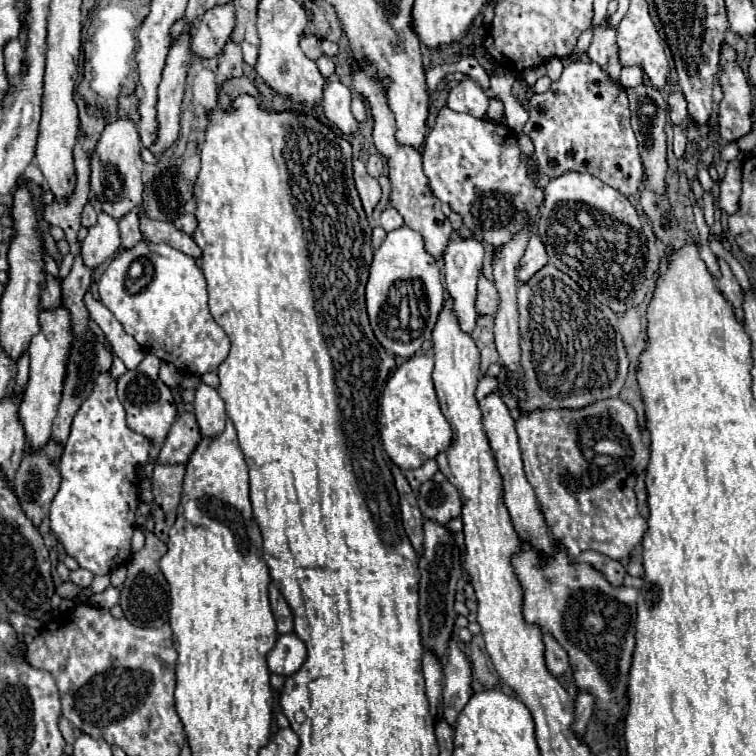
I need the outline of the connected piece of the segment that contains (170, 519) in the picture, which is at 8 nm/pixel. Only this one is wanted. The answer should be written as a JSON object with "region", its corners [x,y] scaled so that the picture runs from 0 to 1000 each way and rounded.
{"region":[[[205,615],[202,623],[202,657],[205,657],[205,676],[202,689],[205,700],[202,705],[221,716],[224,700],[231,692],[234,684],[234,668],[239,660],[239,644],[245,631],[245,615]]]}

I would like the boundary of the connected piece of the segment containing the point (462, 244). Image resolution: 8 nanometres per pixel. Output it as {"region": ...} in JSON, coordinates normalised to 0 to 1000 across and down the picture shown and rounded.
{"region":[[[628,316],[594,319],[591,332],[589,332],[586,364],[589,364],[591,388],[599,396],[599,414],[610,430],[610,438],[615,438],[615,440],[623,440],[628,435],[628,422],[631,422],[628,385],[631,385],[631,369],[636,364],[636,348],[639,348],[639,324],[634,319],[628,319]]]}

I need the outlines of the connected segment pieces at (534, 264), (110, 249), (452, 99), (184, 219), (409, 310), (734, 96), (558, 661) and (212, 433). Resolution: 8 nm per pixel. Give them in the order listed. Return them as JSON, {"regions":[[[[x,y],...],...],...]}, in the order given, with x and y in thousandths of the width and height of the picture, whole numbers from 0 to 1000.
{"regions":[[[[702,311],[700,324],[697,324],[697,329],[694,329],[694,337],[689,340],[684,364],[687,364],[689,372],[697,372],[697,369],[702,369],[713,356],[718,356],[724,348],[726,348],[726,340],[724,340],[721,327],[716,324],[716,316],[713,316],[710,311]]],[[[134,279],[128,298],[118,303],[118,311],[107,324],[112,351],[118,353],[134,351],[139,343],[149,340],[157,332],[157,327],[160,327],[157,292]]],[[[623,104],[607,107],[594,120],[594,131],[591,131],[594,144],[599,144],[604,149],[620,149],[626,155],[639,155],[644,147],[644,136],[647,136],[647,128]]],[[[239,284],[234,292],[231,292],[231,300],[242,308],[255,308],[261,303],[261,290],[255,284]]],[[[536,298],[515,306],[493,337],[485,372],[485,414],[501,454],[528,472],[544,472],[565,448],[570,448],[586,403],[589,380],[583,348],[562,332],[557,308]]],[[[956,57],[956,67],[954,67],[951,110],[956,115],[959,128],[951,136],[948,165],[951,165],[954,187],[964,192],[978,187],[983,179],[993,173],[996,128],[993,128],[988,102],[983,99],[980,89],[972,81],[972,67],[962,57]]],[[[726,837],[718,840],[718,848],[721,848],[721,874],[724,874],[726,888],[729,888],[734,896],[739,896],[739,893],[745,893],[747,888],[753,888],[753,885],[755,885],[753,866],[750,866],[747,858],[739,853],[739,848],[737,848],[731,840],[726,840]]],[[[263,509],[258,517],[258,552],[269,578],[290,578],[298,567],[298,533],[282,512]]]]}

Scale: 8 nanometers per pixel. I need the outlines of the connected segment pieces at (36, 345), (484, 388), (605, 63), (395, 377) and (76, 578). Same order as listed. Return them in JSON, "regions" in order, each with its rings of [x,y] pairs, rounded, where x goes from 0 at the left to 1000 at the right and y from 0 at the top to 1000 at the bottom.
{"regions":[[[[86,401],[60,409],[52,406],[52,433],[54,438],[44,443],[38,456],[38,472],[41,472],[41,493],[38,504],[30,520],[28,533],[28,557],[36,575],[36,586],[54,591],[67,578],[67,560],[75,549],[75,536],[81,530],[81,512],[86,504],[86,480],[91,472],[91,459],[97,451],[97,425],[91,409],[86,409]]],[[[642,496],[636,504],[634,504],[634,509],[631,509],[631,520],[628,520],[628,525],[636,530],[642,522],[647,522],[647,520],[655,520],[657,517],[657,499],[647,499],[647,496]]],[[[798,33],[787,36],[784,38],[784,54],[782,54],[782,62],[776,67],[776,75],[782,81],[790,81],[790,86],[795,86],[795,91],[800,91],[806,97],[806,102],[811,102],[811,107],[819,107],[821,86],[816,78],[813,38],[798,38]]],[[[546,470],[520,491],[504,525],[501,573],[507,594],[530,623],[554,620],[562,610],[575,607],[578,599],[589,597],[597,589],[597,565],[581,541],[570,493],[573,472]]],[[[99,753],[99,755],[94,755],[94,769],[99,771],[99,774],[104,774],[104,776],[118,776],[120,774],[120,769],[123,769],[123,758],[120,755],[115,755],[115,753]]]]}

